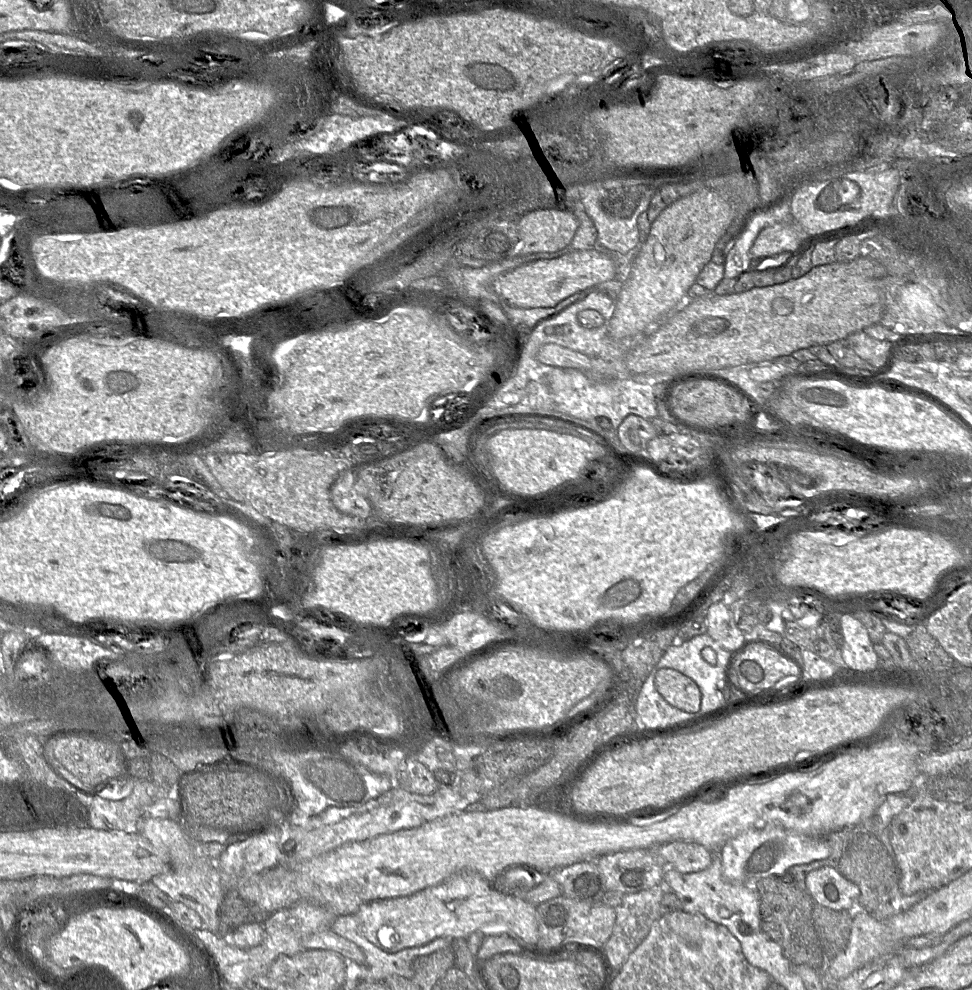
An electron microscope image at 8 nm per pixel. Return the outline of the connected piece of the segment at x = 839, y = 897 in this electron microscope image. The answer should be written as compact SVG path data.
M822 867L809 872L805 887L815 904L837 911L853 911L857 907L859 888L836 867Z

